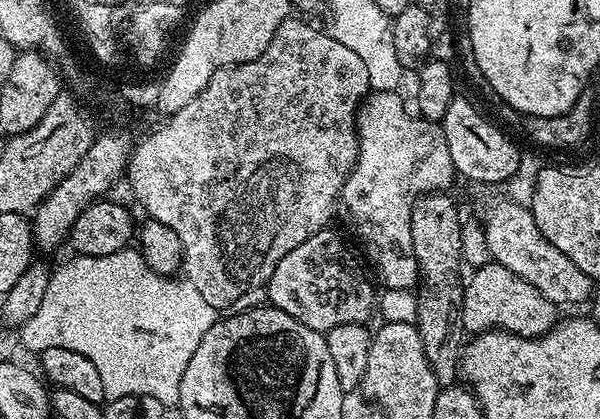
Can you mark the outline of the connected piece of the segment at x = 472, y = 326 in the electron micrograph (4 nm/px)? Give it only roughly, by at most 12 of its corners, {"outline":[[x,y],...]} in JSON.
{"outline":[[490,262],[463,284],[466,333],[542,336],[558,305]]}

